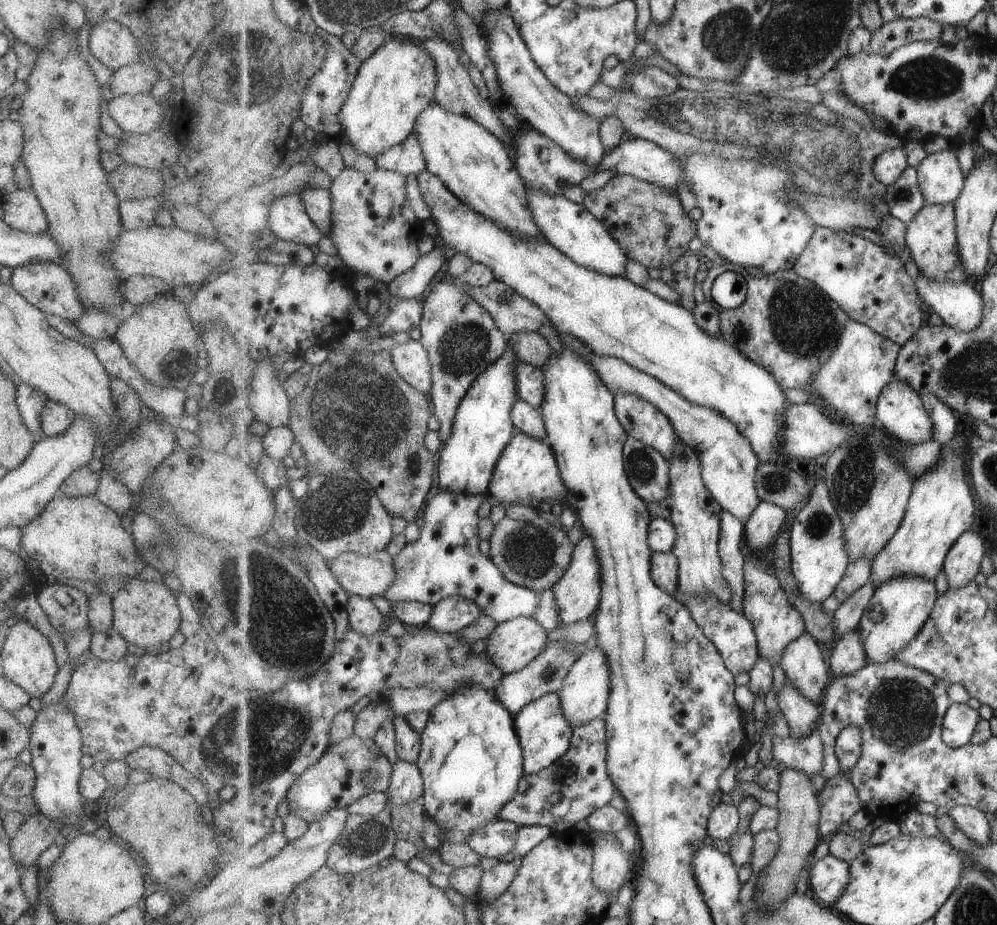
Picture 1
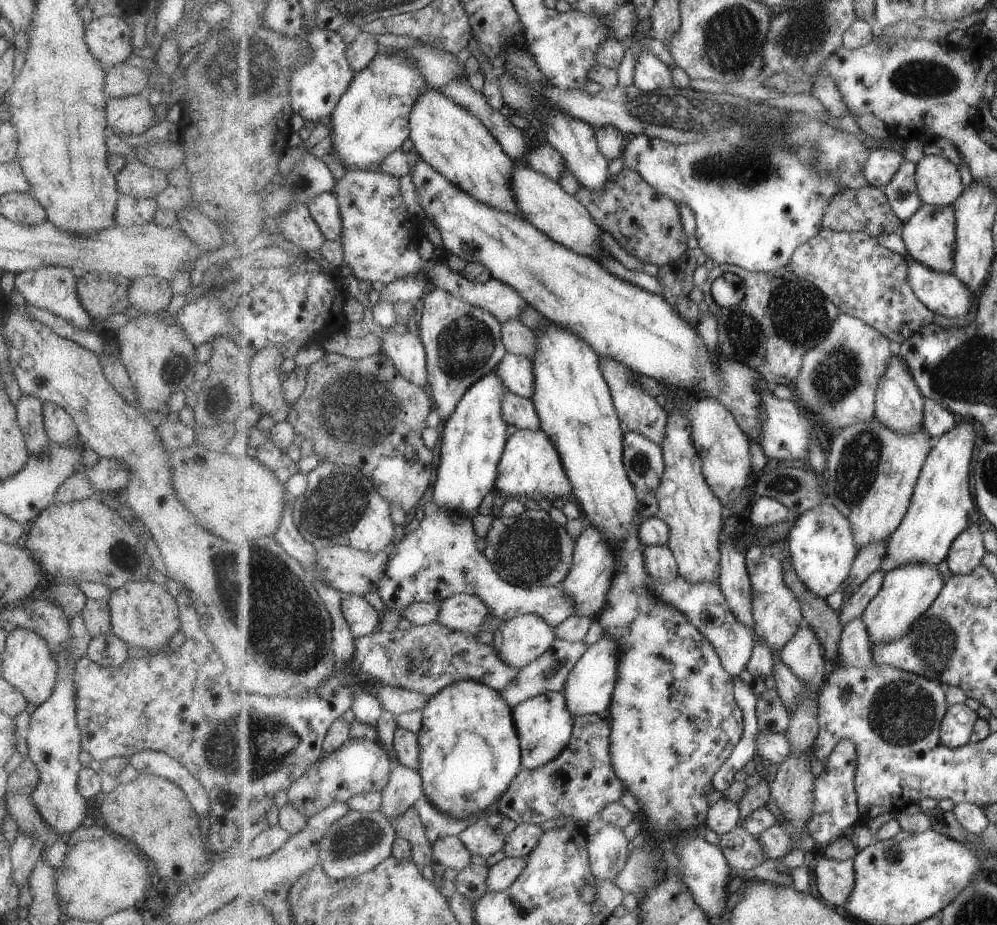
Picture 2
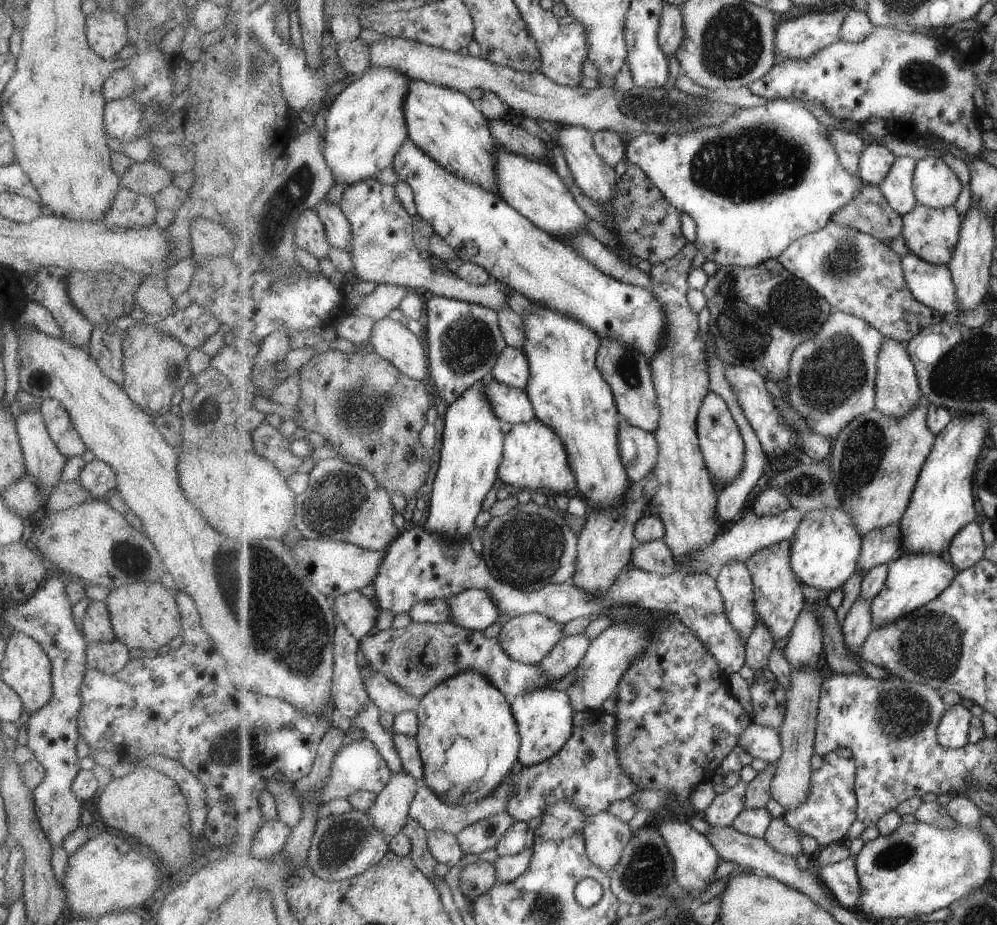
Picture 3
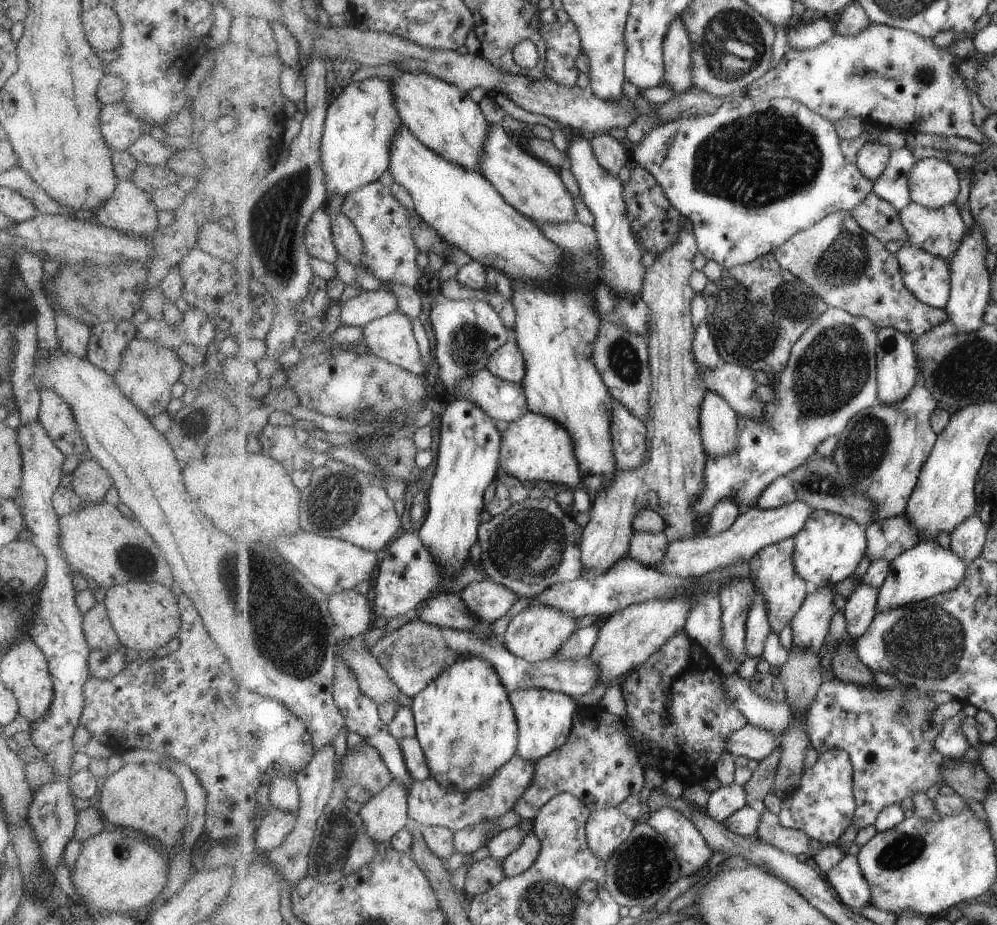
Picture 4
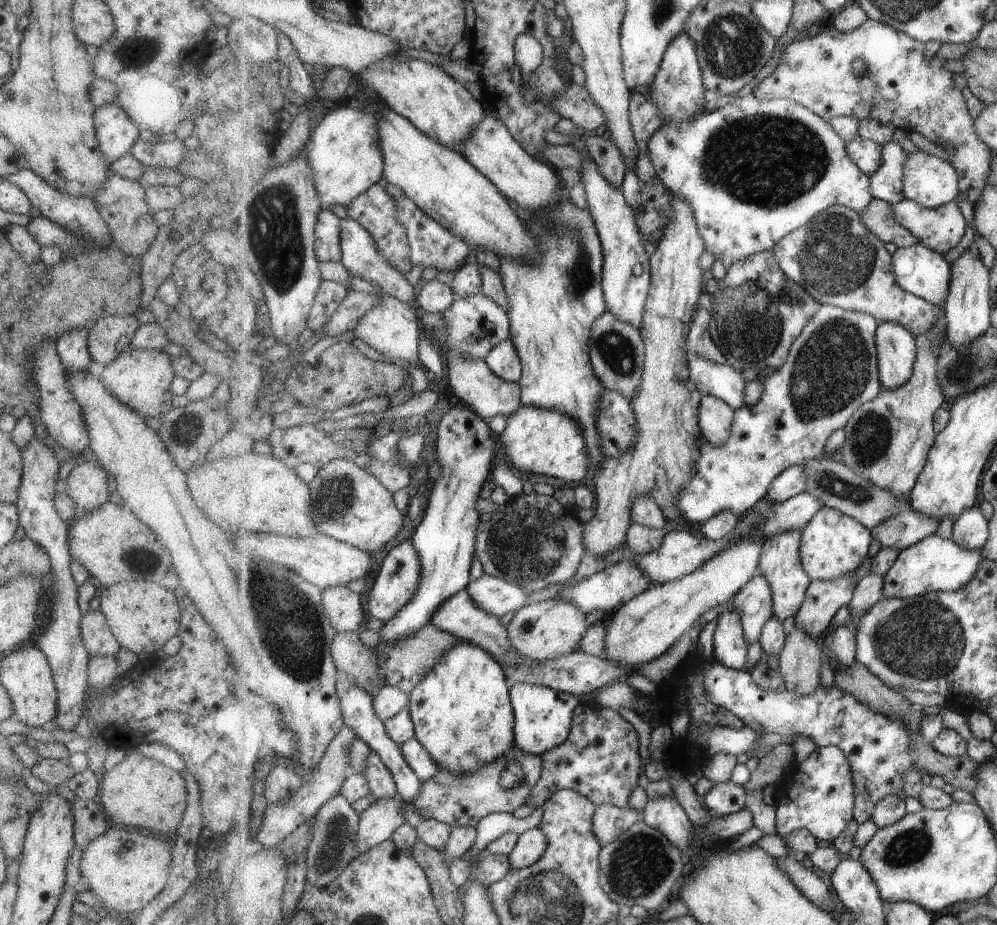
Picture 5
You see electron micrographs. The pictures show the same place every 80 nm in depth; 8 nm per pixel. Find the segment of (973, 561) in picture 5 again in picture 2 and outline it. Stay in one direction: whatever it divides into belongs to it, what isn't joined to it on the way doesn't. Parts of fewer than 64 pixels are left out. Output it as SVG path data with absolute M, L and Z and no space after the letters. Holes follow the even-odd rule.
M927 563L906 564L887 572L881 590L862 614L870 632L872 648L903 638L914 626L914 622L931 608L944 586L941 572Z

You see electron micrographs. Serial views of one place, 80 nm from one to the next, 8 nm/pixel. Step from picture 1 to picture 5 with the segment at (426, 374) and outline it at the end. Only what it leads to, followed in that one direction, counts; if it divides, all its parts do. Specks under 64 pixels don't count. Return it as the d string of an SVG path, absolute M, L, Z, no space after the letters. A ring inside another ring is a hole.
M383 294L381 298L377 305L366 312L354 329L356 336L389 358L390 361L399 363L403 360L410 365L417 365L416 368L420 369L419 334L422 333L423 328L418 324L415 310L408 304L402 303L397 297Z

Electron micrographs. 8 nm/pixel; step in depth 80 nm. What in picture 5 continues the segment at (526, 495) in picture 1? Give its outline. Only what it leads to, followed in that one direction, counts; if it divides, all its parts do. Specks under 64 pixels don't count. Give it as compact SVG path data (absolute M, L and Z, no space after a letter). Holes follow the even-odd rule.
M522 404L514 415L507 418L507 425L499 437L501 453L514 471L553 476L577 485L586 479L590 467L587 443L580 424L567 413Z

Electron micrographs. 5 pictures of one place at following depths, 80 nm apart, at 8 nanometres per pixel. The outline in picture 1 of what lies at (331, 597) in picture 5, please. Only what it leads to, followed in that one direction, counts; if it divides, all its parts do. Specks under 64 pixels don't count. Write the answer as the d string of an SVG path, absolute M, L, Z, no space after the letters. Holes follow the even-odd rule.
M351 594L347 610L350 626L354 631L364 635L373 635L379 630L385 630L387 618L379 612L370 599Z

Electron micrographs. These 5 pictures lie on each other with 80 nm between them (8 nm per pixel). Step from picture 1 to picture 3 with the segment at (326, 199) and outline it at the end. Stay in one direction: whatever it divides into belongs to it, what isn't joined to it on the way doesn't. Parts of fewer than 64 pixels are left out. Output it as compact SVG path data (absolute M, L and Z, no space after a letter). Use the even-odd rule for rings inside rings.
M323 199L314 210L325 223L330 244L351 253L354 234L340 203L326 203Z

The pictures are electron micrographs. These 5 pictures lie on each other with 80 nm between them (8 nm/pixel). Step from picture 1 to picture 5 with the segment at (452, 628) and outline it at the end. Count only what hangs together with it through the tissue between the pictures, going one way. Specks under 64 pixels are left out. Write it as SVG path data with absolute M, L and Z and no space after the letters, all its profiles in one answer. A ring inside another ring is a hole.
M485 574L471 581L465 590L480 609L496 617L517 612L529 595L517 585Z

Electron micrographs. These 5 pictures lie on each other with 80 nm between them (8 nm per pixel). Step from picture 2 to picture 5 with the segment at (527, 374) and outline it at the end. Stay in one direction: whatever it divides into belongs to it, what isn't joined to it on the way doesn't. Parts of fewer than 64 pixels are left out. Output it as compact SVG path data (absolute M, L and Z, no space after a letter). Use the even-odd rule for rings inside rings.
M511 338L495 346L494 350L486 356L485 361L502 379L512 383L518 383L521 380L522 360Z

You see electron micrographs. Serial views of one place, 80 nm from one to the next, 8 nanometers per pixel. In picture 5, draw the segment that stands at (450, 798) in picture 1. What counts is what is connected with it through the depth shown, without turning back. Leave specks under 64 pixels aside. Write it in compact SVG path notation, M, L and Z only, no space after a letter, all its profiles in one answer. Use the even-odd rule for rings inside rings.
M460 640L410 696L417 738L443 769L475 775L516 746L510 689L503 664L483 647Z

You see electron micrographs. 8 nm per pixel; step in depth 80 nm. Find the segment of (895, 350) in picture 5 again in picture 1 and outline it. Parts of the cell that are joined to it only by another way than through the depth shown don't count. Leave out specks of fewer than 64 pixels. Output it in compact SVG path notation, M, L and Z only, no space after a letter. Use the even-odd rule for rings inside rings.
M897 378L888 384L878 400L876 420L889 435L903 443L918 445L934 440L936 428L930 412L923 402L922 395L914 388L911 388L910 384L899 381Z

